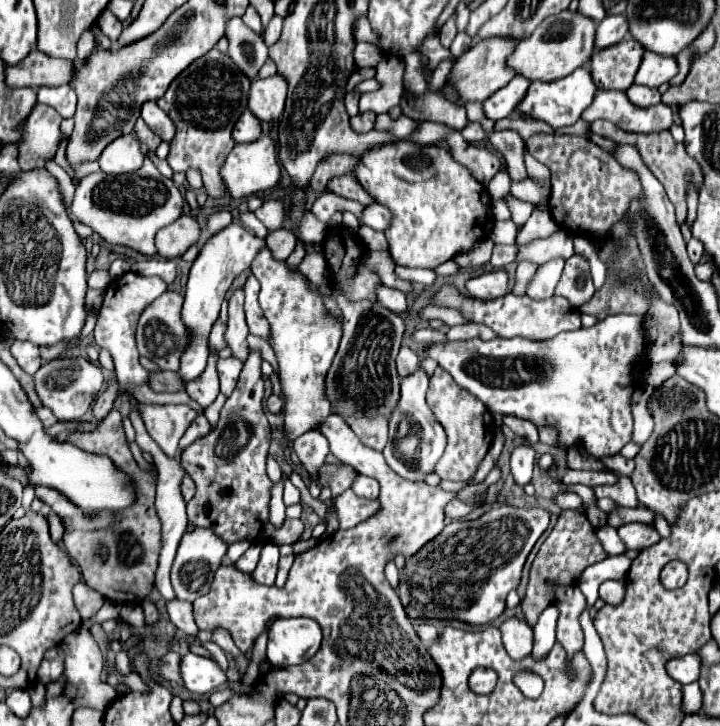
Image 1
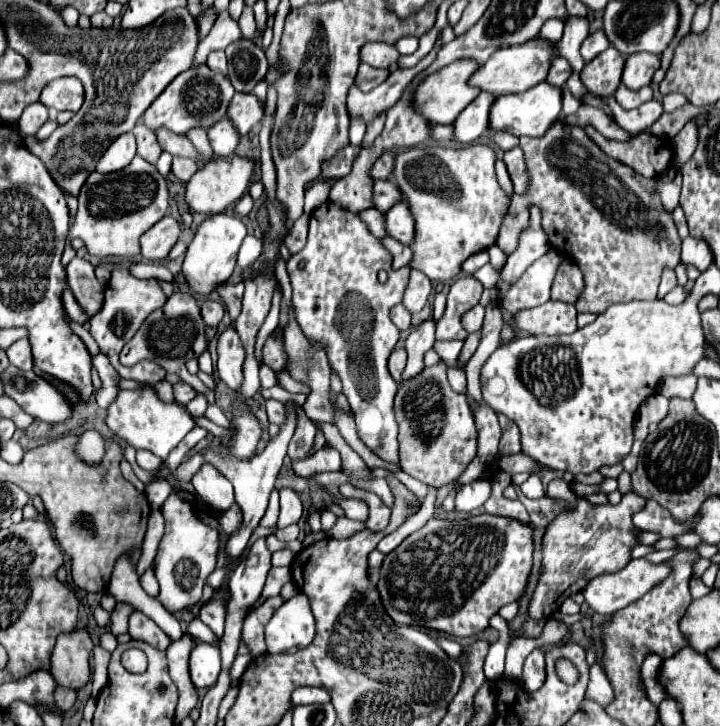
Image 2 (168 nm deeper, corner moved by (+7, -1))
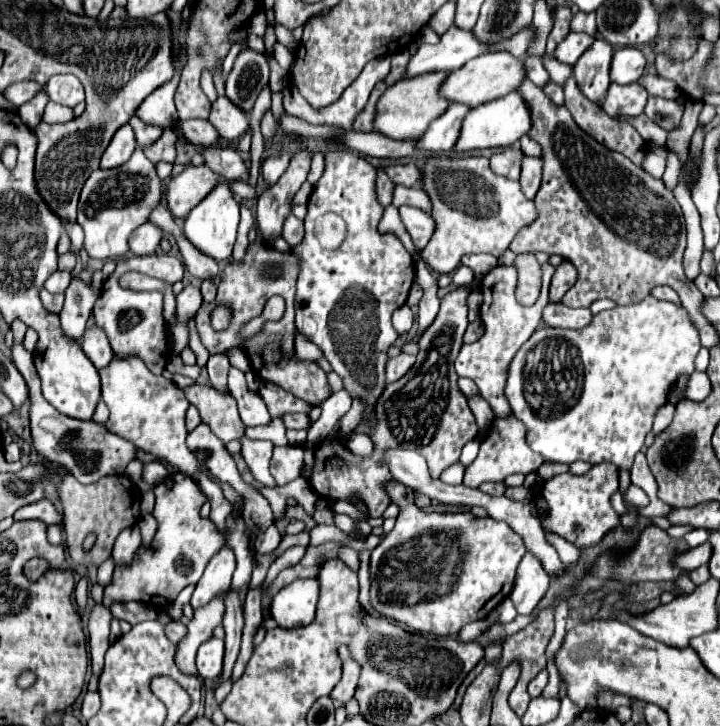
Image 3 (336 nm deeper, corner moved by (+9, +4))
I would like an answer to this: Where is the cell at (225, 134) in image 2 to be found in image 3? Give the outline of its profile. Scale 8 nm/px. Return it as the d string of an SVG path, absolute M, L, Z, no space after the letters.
M189 119L189 121L179 121L177 125L179 125L179 133L183 133L187 143L191 143L191 145L209 147L219 141L219 133L213 129L213 125L209 121Z

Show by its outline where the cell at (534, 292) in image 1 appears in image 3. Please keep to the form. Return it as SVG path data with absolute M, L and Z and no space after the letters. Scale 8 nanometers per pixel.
M497 265L493 267L479 283L479 289L483 293L483 305L481 305L481 321L485 325L485 333L479 341L471 345L463 345L459 351L459 357L455 361L455 369L459 377L469 377L477 383L481 395L487 399L491 409L495 411L495 417L509 417L509 401L505 397L505 381L507 381L507 369L509 361L515 357L517 349L533 335L533 331L541 323L543 307L549 303L549 283L555 273L553 265L543 265L543 289L539 295L539 301L533 307L517 305L515 299L515 281L517 281L517 269L511 265Z

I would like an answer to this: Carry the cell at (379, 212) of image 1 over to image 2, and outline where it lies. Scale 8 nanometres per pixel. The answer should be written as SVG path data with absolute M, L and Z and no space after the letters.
M397 202L385 212L385 232L401 244L409 244L413 240L413 218L407 202Z

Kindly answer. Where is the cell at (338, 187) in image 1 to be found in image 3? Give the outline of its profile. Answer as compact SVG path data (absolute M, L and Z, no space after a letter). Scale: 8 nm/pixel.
M397 185L395 191L393 191L393 205L395 205L395 207L411 205L411 207L423 209L423 211L427 211L427 213L431 211L429 195L427 195L423 189L417 189L417 187L401 187L401 185Z

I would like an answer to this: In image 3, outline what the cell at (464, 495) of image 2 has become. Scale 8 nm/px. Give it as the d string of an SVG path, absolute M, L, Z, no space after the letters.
M545 533L545 537L551 545L559 551L560 559L566 565L577 565L580 561L580 550L567 540L553 533Z

